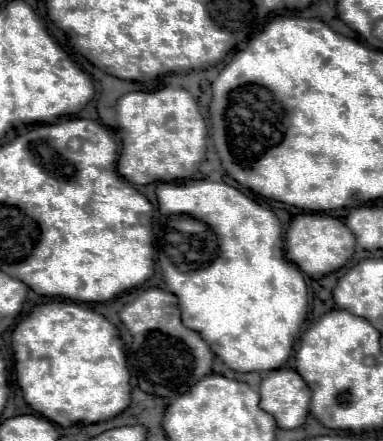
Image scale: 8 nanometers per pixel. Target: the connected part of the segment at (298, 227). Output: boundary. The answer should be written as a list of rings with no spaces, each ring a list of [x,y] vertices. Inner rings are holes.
[[[318,212],[294,215],[286,232],[286,256],[310,278],[322,278],[324,274],[342,268],[346,260],[354,254],[354,244],[354,234],[340,218]]]

